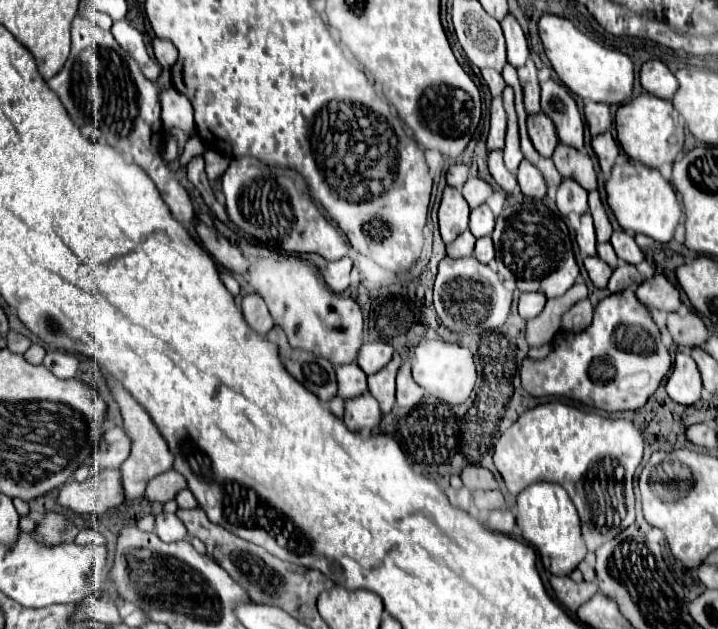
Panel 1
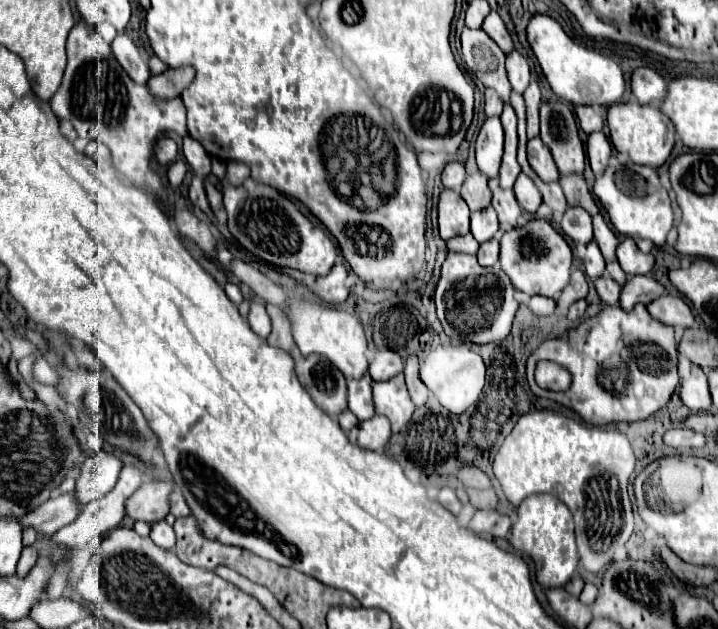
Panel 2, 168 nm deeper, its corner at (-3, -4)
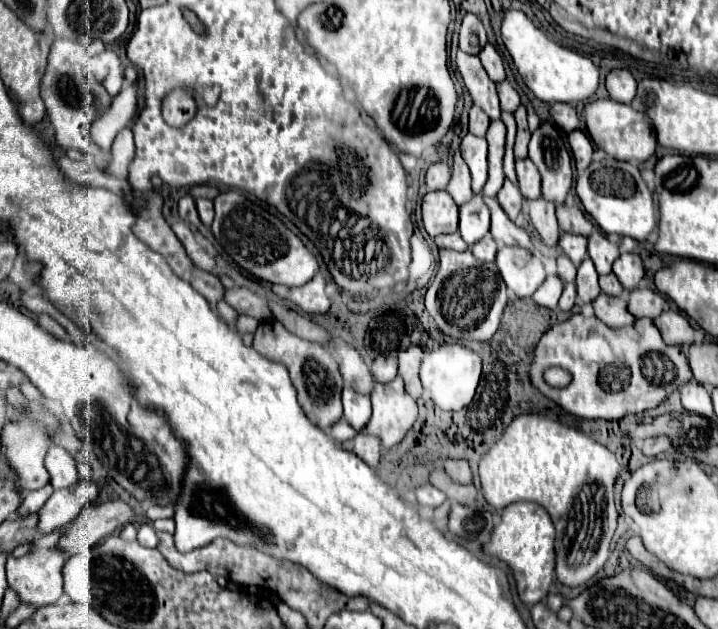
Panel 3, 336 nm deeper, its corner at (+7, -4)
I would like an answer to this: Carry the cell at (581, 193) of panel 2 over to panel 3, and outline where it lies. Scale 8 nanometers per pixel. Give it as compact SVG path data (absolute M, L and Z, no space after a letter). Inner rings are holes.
M557 205L557 221L565 233L575 233L583 237L589 237L595 229L593 223L583 215L583 211L577 205L573 207Z

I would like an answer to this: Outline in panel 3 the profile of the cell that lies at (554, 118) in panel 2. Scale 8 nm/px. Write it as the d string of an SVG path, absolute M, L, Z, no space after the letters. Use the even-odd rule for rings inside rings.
M541 123L531 135L529 159L541 175L543 199L555 205L565 203L571 189L571 155L553 123Z

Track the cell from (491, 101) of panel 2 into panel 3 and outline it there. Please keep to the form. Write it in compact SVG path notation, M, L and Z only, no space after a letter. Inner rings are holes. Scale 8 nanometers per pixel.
M473 105L469 111L469 133L477 137L485 137L487 127L489 127L489 117L479 107Z

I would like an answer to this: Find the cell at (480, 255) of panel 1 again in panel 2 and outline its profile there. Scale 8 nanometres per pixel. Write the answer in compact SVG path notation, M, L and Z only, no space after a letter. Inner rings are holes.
M491 239L491 241L483 243L477 251L477 259L483 267L495 265L499 261L499 243L497 243L497 239Z

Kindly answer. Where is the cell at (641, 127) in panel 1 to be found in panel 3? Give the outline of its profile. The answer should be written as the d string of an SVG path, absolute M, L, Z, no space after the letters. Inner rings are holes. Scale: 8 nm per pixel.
M597 99L597 101L591 101L585 105L583 121L585 121L587 133L595 141L595 145L619 161L643 163L655 153L657 139L655 139L651 121L645 115L641 115L639 111L633 111L631 105L625 105L625 103L619 103L613 99Z

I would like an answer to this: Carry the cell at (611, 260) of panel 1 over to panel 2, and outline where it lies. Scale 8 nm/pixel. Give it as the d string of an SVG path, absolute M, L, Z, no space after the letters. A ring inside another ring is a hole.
M611 261L611 263L607 263L607 273L609 273L619 285L623 285L623 283L627 281L627 273L619 267L619 261Z

